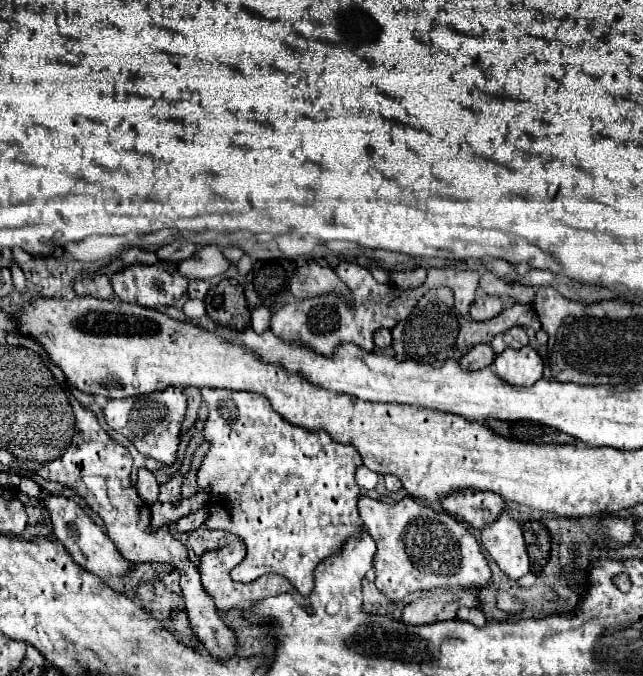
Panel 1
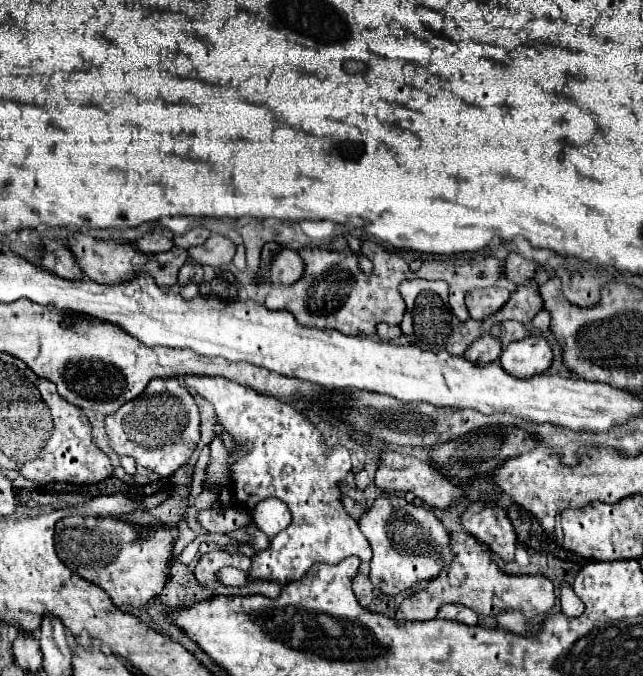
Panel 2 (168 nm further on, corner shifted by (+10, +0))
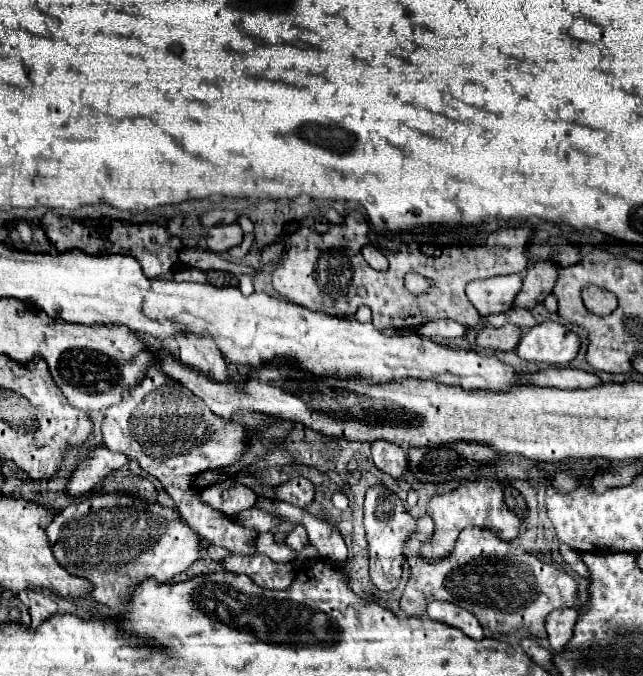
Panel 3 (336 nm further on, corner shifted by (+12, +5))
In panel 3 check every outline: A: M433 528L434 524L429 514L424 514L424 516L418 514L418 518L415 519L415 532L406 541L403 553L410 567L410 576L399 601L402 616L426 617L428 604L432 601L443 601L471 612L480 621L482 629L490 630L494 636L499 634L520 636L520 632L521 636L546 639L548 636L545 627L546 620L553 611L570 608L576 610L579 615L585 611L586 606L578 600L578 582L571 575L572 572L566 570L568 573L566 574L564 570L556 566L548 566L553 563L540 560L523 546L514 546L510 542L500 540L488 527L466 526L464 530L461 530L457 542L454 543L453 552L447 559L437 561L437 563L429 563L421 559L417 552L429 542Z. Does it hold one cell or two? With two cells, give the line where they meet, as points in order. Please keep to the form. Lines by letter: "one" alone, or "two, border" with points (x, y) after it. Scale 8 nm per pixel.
A: one

